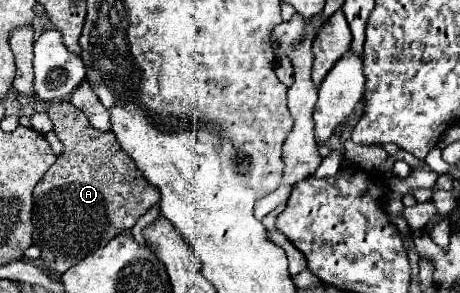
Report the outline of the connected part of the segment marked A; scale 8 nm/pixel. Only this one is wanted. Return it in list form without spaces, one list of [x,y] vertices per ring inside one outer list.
[[[68,101],[50,103],[48,117],[64,151],[34,187],[32,235],[34,245],[42,249],[40,261],[44,263],[44,269],[58,277],[92,253],[92,249],[106,245],[112,237],[134,227],[138,217],[158,205],[160,189],[144,179],[132,157],[120,149],[112,131],[100,133],[98,129],[92,129],[86,115],[76,111]]]

